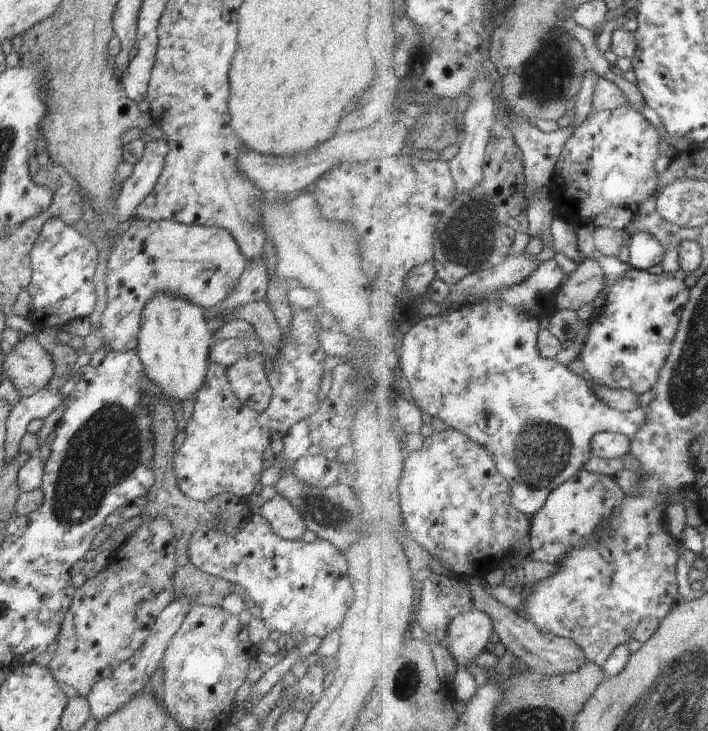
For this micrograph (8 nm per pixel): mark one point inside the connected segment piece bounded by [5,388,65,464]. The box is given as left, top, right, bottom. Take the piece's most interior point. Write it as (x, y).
(40, 405)

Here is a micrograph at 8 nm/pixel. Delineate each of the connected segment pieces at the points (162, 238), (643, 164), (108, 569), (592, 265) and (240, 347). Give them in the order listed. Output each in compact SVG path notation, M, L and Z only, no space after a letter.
M137 219L134 224L128 224L123 230L121 235L114 242L116 246L112 248L108 254L108 262L106 262L106 270L104 270L104 284L106 284L106 308L102 312L102 317L100 318L100 329L99 334L104 339L105 342L108 342L108 346L112 350L118 350L119 352L129 352L130 350L137 351L137 342L139 338L140 331L140 312L141 309L148 304L148 298L152 298L152 294L158 294L158 292L168 292L172 296L182 296L182 298L188 298L190 302L196 302L200 308L205 310L220 304L240 282L242 274L244 273L247 260L240 252L240 248L237 246L234 238L230 235L230 232L227 232L226 229L220 229L216 227L206 227L201 225L184 225L174 221L160 220L160 221L148 221Z
M631 104L616 110L593 110L577 128L574 136L570 137L557 164L558 186L562 188L565 200L573 208L572 214L564 218L582 224L590 220L595 222L595 218L607 208L637 207L657 196L660 172L656 170L656 164L658 164L658 158L662 156L660 137L658 128Z
M166 518L143 522L117 550L111 553L103 571L76 588L72 605L62 620L57 641L51 649L52 661L48 668L68 699L88 696L100 678L112 675L121 663L135 655L156 623L156 618L175 600L172 590L176 571L174 528Z
M586 259L558 290L556 306L558 310L580 310L586 304L592 304L600 292L607 291L607 282L603 266L599 260Z
M246 338L246 340L227 339L214 342L208 354L209 364L218 364L228 369L238 362L240 358L248 356L261 349L259 338Z

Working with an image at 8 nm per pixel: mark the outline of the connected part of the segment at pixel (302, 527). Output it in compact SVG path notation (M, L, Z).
M279 493L265 500L257 512L271 527L271 530L283 540L300 541L307 527L300 512Z

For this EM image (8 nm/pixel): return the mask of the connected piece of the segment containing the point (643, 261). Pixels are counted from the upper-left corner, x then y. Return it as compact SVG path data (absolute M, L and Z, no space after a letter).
M636 231L631 240L631 262L632 267L650 270L654 266L663 264L666 247L662 241L651 232Z

